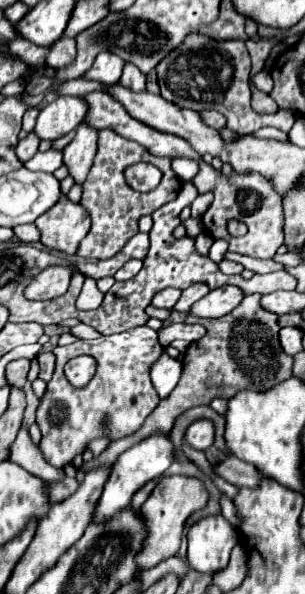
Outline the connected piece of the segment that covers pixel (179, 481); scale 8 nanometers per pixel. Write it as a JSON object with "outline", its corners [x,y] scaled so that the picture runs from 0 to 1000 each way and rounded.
{"outline":[[[538,801],[511,822],[498,825],[492,838],[472,845],[472,852],[459,855],[459,865],[472,872],[479,892],[485,892],[485,906],[472,916],[472,926],[459,926],[446,936],[446,949],[459,949],[459,960],[498,956],[511,949],[525,949],[531,943],[570,936],[590,923],[590,909],[597,909],[597,896],[603,896],[603,882],[610,875],[662,859],[682,848],[682,825],[675,818],[649,808],[649,805],[616,805],[616,801]]]}

